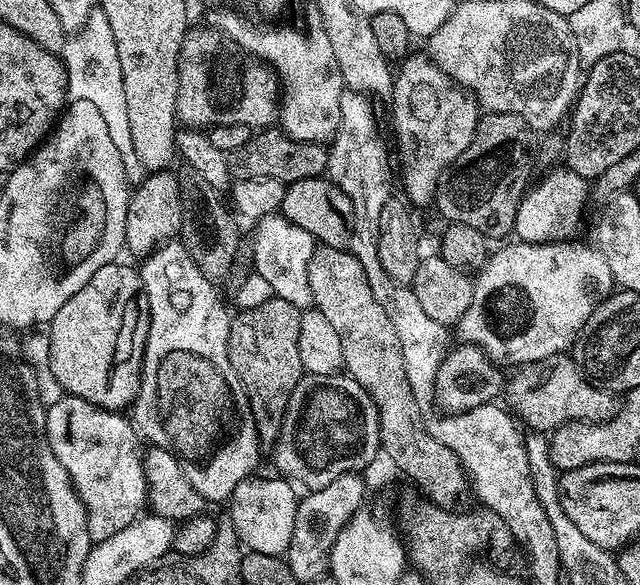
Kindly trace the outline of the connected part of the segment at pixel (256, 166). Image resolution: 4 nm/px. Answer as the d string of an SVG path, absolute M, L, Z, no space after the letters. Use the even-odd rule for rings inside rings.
M266 127L254 132L241 147L235 147L235 151L227 156L229 176L233 179L270 177L288 183L304 177L322 176L329 164L329 154L322 142L293 139L277 127Z

